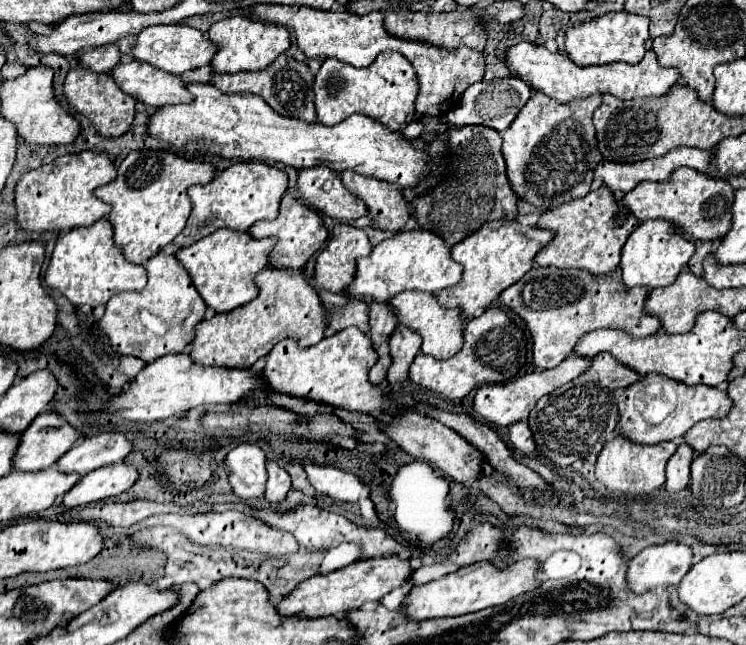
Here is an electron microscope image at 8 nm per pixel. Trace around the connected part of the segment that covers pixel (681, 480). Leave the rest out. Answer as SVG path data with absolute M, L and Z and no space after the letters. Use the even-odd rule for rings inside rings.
M679 444L677 452L667 462L667 492L679 492L689 486L689 466L693 460L693 450L687 444Z

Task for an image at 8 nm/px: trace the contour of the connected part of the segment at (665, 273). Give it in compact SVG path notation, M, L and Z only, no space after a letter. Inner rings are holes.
M645 220L641 222L635 232L627 238L627 244L621 252L621 272L623 272L623 284L633 286L645 286L645 288L663 288L675 282L677 274L687 266L689 258L693 256L695 248L693 242L685 240L673 224L665 220Z

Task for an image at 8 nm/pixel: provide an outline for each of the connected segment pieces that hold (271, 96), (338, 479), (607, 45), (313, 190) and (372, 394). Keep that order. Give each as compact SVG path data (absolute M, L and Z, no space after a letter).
M281 54L271 66L259 72L239 72L239 74L213 74L211 84L215 84L225 94L257 94L261 96L277 114L297 118L303 122L315 122L313 106L313 74L307 64Z
M307 464L305 466L309 482L317 488L317 492L331 496L333 500L341 502L359 502L359 498L369 498L371 490L365 486L355 474L331 468L331 466L317 466Z
M609 12L605 16L583 22L581 26L573 26L565 32L565 52L579 66L593 64L609 64L609 62L627 62L637 64L647 52L649 40L649 18L629 14L629 12Z
M325 166L299 170L297 192L307 206L337 220L355 220L367 214L365 204L343 186L339 174Z
M345 328L309 348L299 348L297 340L293 338L281 340L265 356L263 380L273 392L279 394L313 400L319 404L327 404L335 410L367 412L379 416L383 408L395 406L397 402L389 400L377 386L369 384L367 374L375 362L377 354L371 346L371 338L367 338L357 328Z

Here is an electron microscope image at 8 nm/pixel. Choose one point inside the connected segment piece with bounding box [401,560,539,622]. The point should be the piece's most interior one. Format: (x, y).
(471, 588)

